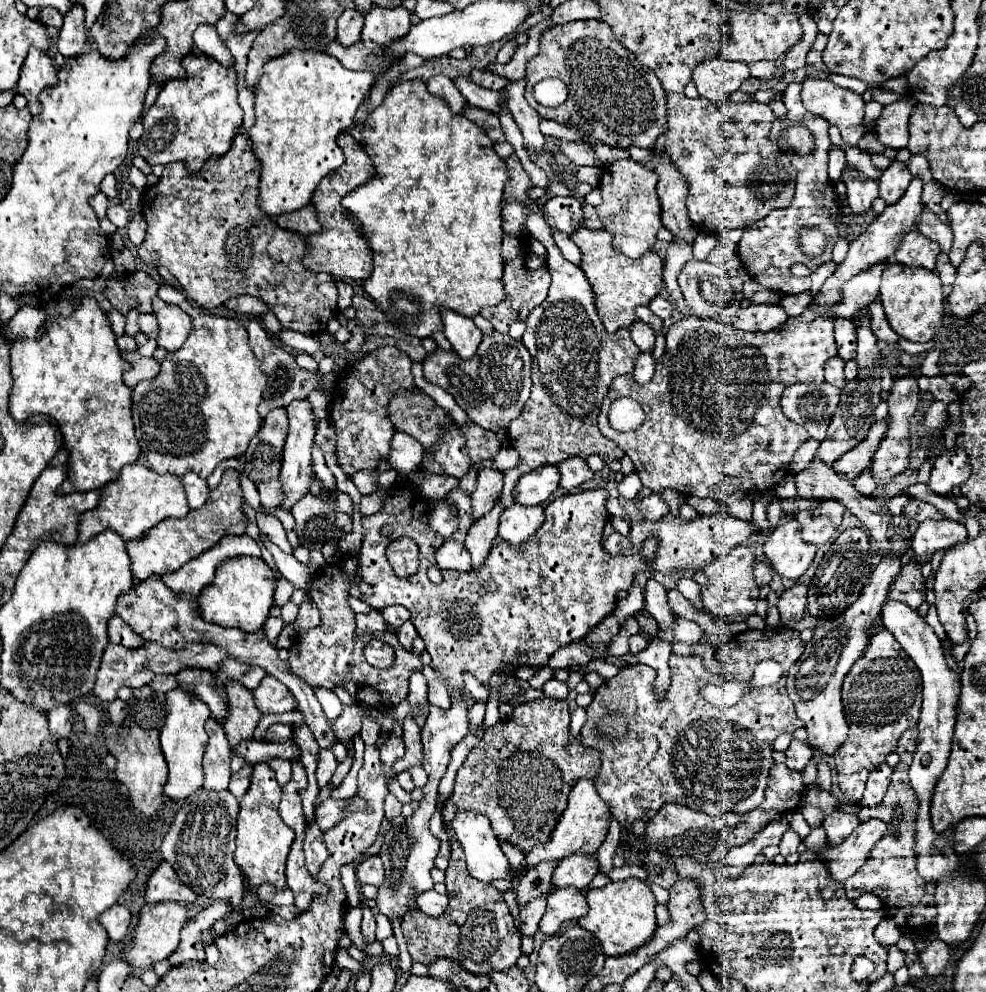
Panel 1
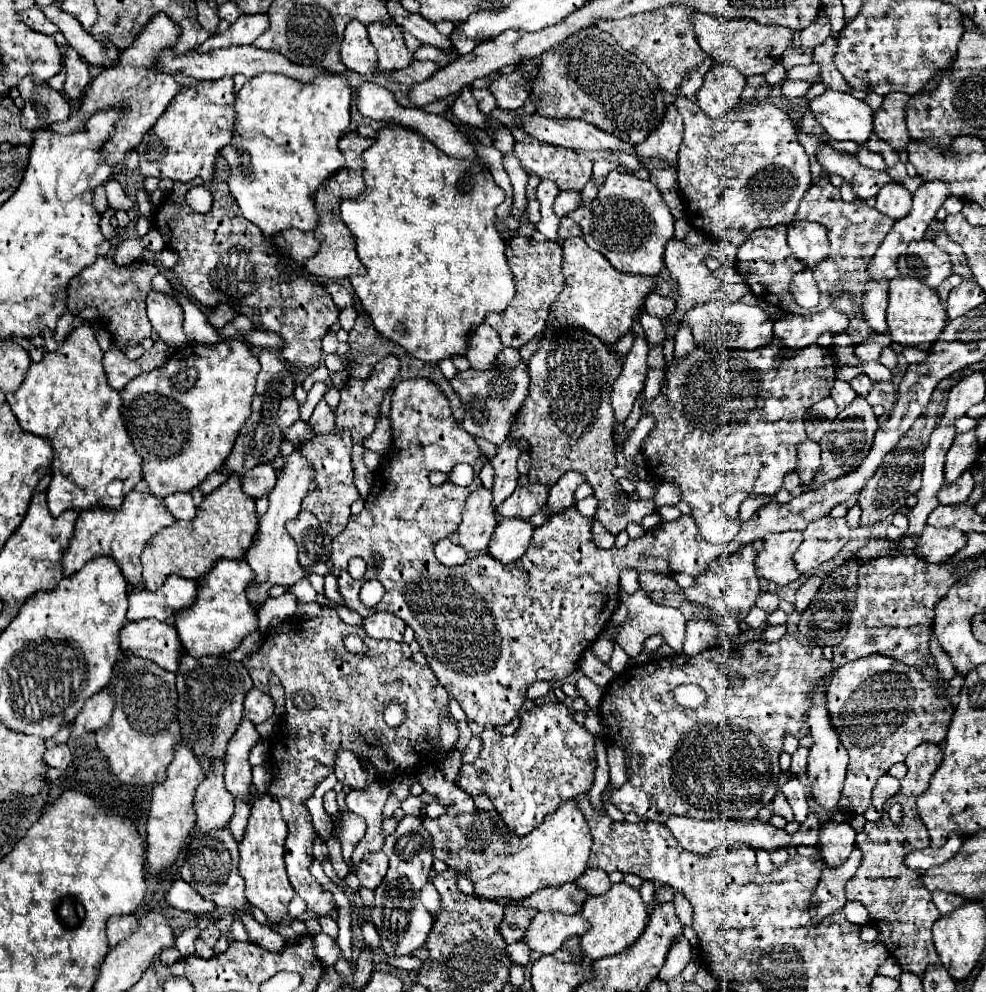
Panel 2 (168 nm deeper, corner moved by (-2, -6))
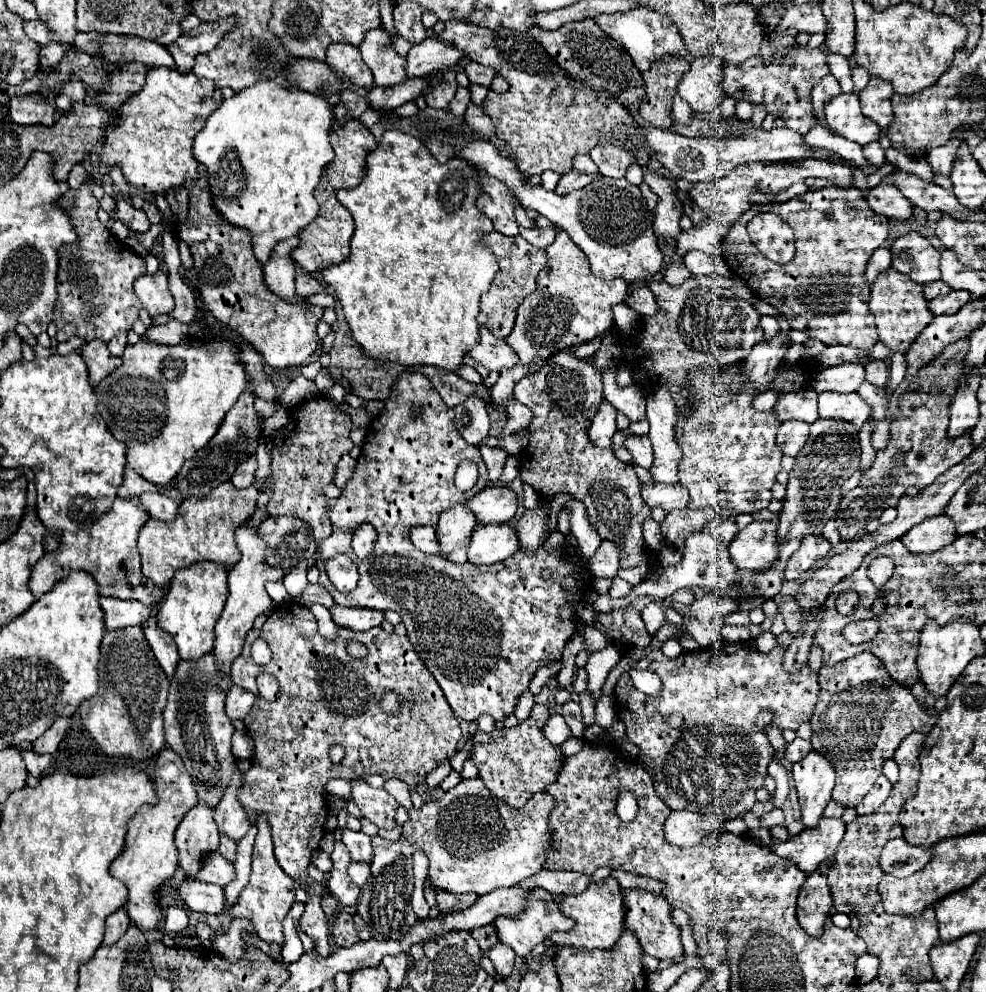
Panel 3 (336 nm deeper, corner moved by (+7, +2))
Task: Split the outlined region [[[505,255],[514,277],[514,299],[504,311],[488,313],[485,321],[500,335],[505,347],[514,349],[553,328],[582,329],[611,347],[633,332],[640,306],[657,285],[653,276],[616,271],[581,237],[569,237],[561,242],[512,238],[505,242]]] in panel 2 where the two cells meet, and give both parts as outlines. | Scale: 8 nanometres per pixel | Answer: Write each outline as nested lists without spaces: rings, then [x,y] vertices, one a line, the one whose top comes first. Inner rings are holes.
[[[518,237],[505,242],[505,255],[514,277],[514,299],[504,311],[488,313],[485,321],[500,335],[505,347],[519,349],[539,333],[546,332],[549,308],[564,289],[562,248],[560,242],[548,239],[540,242],[532,238]]]
[[[569,237],[560,243],[565,283],[564,289],[549,308],[546,330],[582,329],[611,347],[625,334],[633,332],[632,326],[635,327],[640,306],[655,290],[655,277],[616,271],[600,252],[588,247],[581,237]]]

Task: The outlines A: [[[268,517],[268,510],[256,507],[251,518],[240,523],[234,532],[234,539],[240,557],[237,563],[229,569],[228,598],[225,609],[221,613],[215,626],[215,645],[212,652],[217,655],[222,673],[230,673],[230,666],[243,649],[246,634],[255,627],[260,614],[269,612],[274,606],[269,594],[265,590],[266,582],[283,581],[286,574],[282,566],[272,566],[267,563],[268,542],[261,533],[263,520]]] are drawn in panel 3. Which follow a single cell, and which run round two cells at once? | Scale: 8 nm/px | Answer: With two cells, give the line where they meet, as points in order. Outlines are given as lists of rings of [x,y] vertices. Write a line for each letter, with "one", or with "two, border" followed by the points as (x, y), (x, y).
A: one

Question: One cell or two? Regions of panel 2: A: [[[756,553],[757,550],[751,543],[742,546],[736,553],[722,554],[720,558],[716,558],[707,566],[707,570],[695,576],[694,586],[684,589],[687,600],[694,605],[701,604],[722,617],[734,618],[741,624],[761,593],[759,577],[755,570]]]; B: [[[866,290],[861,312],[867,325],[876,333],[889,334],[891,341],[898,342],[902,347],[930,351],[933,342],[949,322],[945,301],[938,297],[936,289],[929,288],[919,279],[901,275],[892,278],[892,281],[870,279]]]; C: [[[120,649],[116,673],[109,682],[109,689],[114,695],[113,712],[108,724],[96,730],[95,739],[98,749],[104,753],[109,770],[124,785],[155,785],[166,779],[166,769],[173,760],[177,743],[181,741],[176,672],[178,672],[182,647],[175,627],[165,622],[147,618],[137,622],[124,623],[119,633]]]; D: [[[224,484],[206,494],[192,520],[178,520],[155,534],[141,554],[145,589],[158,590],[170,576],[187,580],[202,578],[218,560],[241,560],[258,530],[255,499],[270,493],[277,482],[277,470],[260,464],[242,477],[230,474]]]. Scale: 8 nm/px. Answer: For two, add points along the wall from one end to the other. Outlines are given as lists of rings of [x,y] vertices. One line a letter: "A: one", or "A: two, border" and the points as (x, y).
A: one
B: two, border (889, 281), (885, 310), (887, 332)
C: two, border (121, 650), (127, 650), (136, 656), (148, 658), (175, 673)
D: two, border (241, 477), (241, 489), (247, 495), (255, 498)

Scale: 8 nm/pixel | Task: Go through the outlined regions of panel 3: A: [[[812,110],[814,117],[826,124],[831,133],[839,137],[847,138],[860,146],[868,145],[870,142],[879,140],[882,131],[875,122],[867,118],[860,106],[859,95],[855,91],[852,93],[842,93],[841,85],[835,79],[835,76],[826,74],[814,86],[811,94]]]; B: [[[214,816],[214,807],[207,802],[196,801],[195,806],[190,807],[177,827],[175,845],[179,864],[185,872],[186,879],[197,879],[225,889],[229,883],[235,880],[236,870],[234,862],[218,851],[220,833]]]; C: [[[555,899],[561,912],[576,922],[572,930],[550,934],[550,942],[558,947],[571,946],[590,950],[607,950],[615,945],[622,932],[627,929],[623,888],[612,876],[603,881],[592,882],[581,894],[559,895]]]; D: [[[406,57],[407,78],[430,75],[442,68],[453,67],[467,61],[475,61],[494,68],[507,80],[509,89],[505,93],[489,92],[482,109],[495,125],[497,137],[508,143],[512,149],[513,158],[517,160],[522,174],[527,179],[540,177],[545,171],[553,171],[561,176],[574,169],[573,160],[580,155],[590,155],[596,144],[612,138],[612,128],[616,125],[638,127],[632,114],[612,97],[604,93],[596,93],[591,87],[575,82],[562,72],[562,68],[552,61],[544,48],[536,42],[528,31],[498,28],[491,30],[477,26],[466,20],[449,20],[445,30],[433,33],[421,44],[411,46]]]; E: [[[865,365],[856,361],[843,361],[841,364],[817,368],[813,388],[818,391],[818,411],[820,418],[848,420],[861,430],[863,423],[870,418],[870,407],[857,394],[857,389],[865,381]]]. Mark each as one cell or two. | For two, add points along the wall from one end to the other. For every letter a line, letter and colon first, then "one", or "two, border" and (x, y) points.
A: two, border (841, 93), (831, 96), (823, 103), (823, 120), (826, 123)
B: two, border (217, 850), (208, 850), (201, 857), (198, 869), (193, 876), (194, 878)
C: one
D: two, border (432, 35), (459, 49), (467, 60)
E: two, border (856, 392), (844, 393), (825, 390), (818, 393)

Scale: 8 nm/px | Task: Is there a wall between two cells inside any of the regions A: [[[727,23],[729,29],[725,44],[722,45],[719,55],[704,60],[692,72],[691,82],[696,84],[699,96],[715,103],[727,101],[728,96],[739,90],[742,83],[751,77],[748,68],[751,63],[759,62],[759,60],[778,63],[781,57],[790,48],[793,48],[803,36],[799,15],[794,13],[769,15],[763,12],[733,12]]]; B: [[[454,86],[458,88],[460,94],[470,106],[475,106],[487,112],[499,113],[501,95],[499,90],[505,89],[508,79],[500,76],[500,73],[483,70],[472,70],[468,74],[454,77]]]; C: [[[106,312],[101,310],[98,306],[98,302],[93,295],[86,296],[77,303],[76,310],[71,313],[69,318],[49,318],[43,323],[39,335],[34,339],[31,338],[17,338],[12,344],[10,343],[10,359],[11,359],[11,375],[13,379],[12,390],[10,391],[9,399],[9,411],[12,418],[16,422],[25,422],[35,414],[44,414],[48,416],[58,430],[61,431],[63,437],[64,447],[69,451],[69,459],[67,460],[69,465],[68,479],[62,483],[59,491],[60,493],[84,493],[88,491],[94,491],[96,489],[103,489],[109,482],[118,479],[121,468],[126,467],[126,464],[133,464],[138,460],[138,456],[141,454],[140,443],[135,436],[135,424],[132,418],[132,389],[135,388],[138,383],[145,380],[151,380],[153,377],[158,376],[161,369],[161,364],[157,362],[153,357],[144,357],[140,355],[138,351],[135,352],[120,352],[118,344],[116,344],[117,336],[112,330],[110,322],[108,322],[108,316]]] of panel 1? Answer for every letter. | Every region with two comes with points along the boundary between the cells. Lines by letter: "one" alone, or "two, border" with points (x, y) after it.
A: two, border (718, 55), (728, 60), (739, 60), (749, 64)
B: two, border (470, 76), (479, 85), (498, 91)
C: two, border (123, 353), (122, 356), (130, 364), (130, 368), (122, 376), (122, 379), (131, 389)

